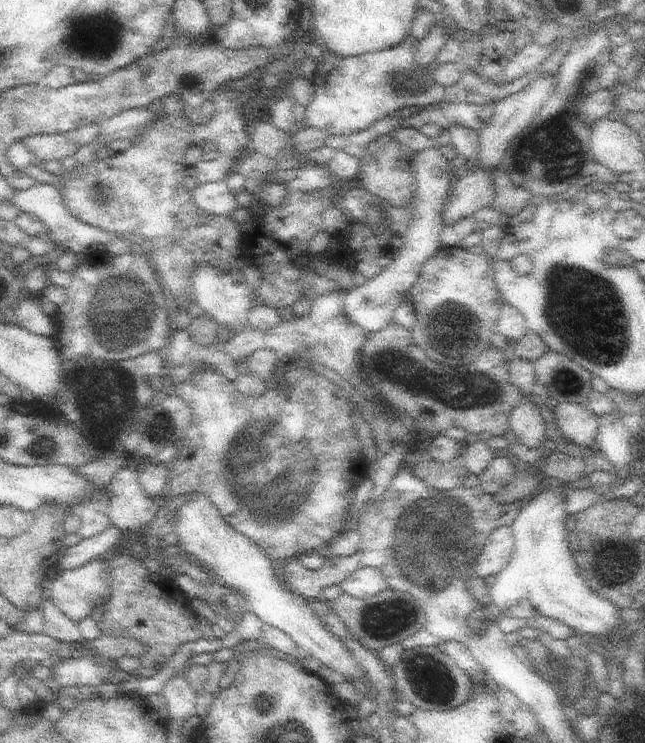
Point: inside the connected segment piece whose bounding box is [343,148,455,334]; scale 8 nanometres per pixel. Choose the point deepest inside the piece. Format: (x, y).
(372, 306)

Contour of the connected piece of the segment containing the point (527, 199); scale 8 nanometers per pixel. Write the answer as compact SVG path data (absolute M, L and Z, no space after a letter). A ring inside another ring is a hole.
M499 166L497 170L493 170L493 176L495 176L495 196L493 196L493 204L491 204L493 210L503 212L507 216L515 216L525 206L529 206L531 202L535 202L529 190L513 186L513 182L507 176L507 172L505 172L503 166Z

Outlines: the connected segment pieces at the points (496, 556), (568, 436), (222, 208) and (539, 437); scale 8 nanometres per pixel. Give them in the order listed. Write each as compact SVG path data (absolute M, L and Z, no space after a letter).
M497 528L493 534L489 534L485 546L481 548L481 554L475 562L475 576L477 578L487 578L487 576L497 576L513 558L515 552L515 538L513 538L513 528Z
M557 404L555 422L565 440L583 448L587 454L595 452L595 442L599 434L599 418L581 404Z
M227 182L201 184L195 190L191 190L193 202L207 216L233 216L233 212L239 208L233 196L235 194L229 190Z
M529 400L521 406L515 406L509 414L511 432L517 436L517 442L527 448L543 448L547 440L547 426L539 408Z

